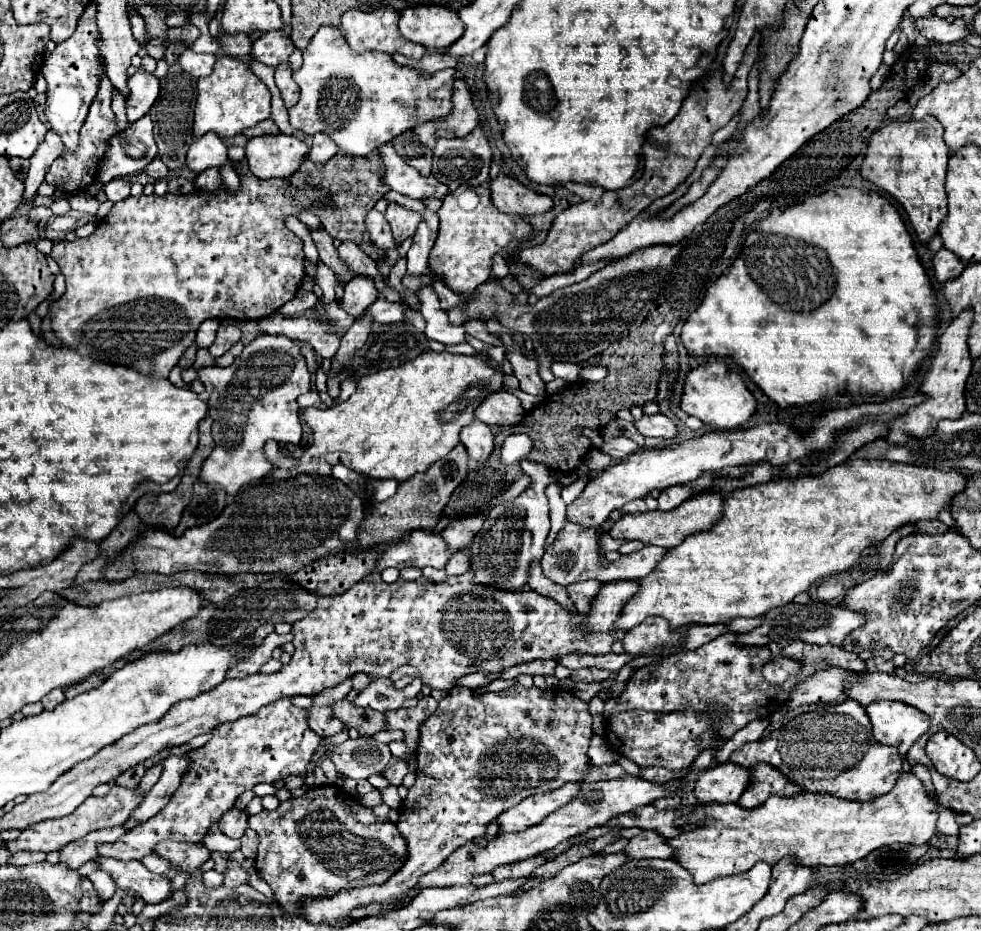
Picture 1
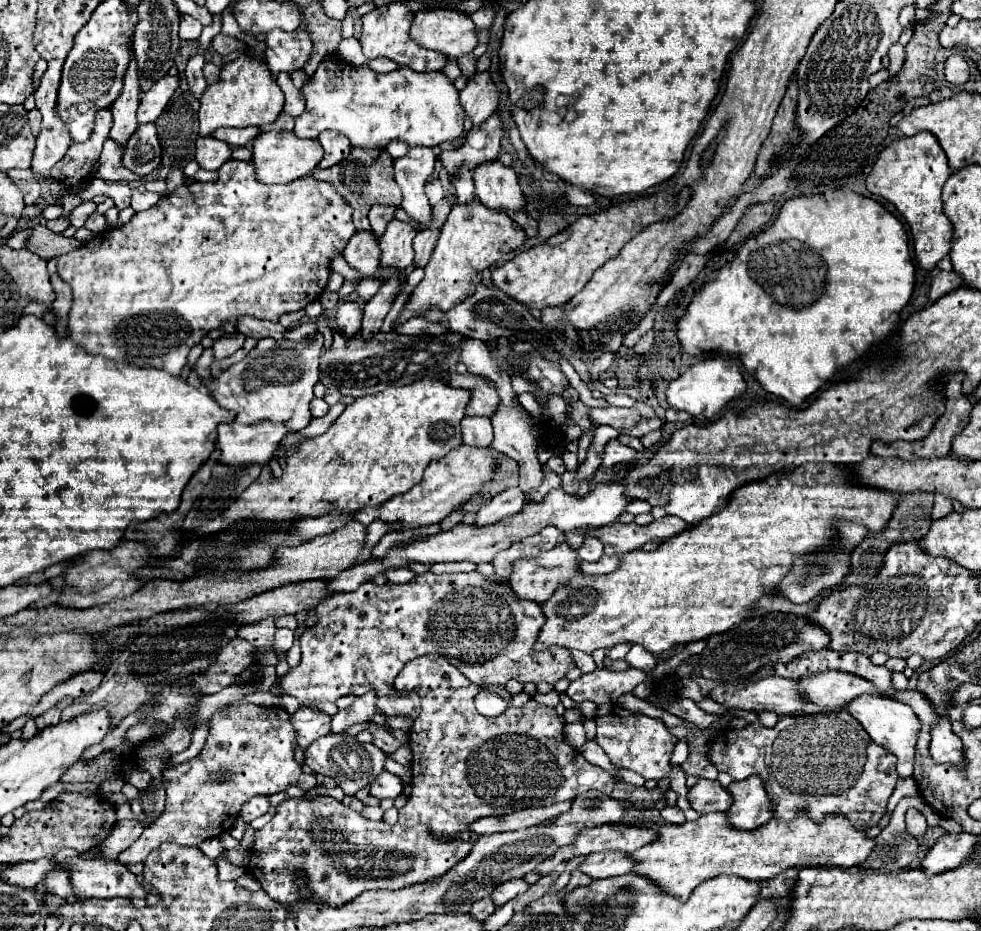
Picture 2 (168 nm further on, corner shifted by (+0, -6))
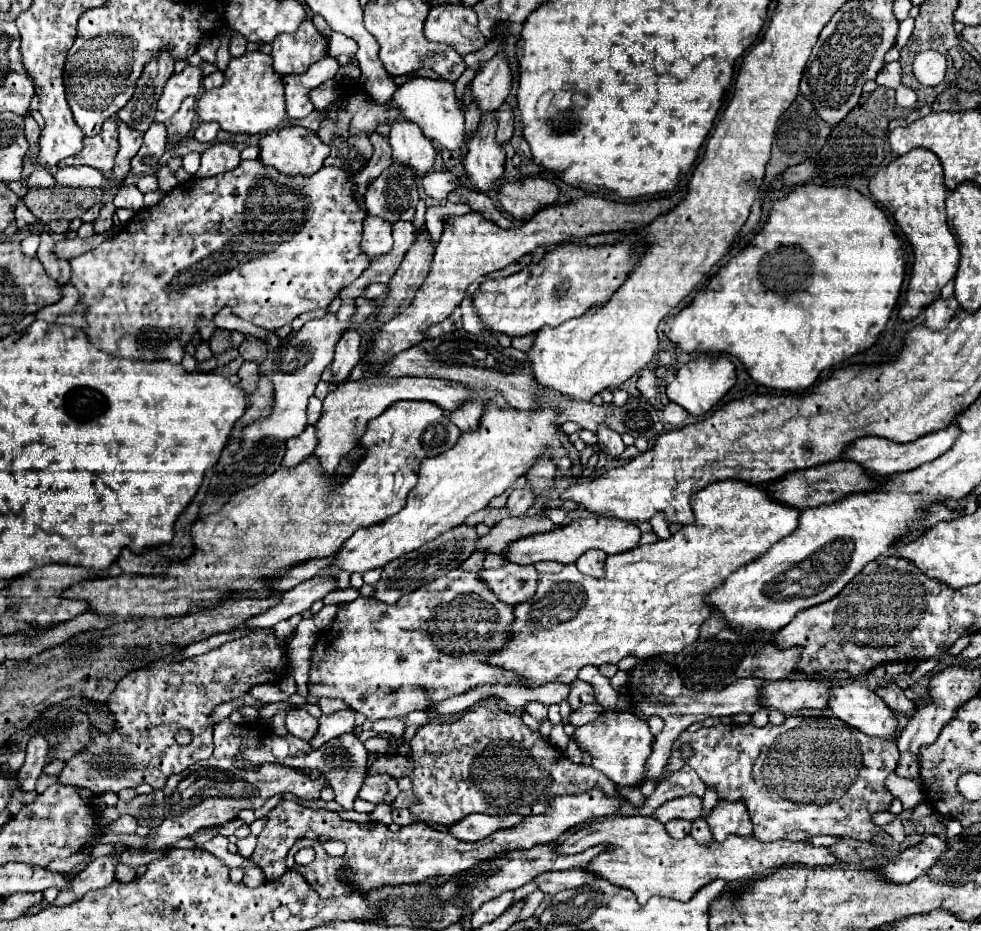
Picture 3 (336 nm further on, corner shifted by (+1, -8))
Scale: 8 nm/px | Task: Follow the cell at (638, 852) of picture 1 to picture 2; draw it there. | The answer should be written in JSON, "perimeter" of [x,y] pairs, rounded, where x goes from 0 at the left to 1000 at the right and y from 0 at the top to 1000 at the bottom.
{"perimeter":[[[617,914],[600,918],[590,933],[604,944],[619,944],[643,938],[645,931],[649,931],[649,927],[645,927],[641,918],[633,918],[633,914]]]}

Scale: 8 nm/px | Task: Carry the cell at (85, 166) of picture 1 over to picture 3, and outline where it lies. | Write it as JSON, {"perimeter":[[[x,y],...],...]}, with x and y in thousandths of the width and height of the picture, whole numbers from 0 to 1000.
{"perimeter":[[[110,128],[98,147],[90,147],[86,151],[86,160],[80,166],[61,173],[59,179],[63,182],[69,177],[90,177],[110,188],[116,179],[118,160],[120,160],[120,134],[116,128]]]}

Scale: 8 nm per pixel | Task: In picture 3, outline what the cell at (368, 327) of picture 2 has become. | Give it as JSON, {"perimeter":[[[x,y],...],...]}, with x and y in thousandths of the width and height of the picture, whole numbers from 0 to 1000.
{"perimeter":[[[432,246],[430,250],[426,250],[420,267],[416,267],[416,272],[412,274],[408,289],[398,300],[398,315],[391,328],[387,328],[387,338],[383,340],[387,347],[393,347],[414,328],[418,328],[424,310],[432,304],[432,298],[436,295],[440,274],[442,274],[442,261],[438,259],[436,248]]]}

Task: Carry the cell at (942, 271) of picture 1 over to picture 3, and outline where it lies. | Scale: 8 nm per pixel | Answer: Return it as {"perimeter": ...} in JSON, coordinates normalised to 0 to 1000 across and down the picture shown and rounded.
{"perimeter":[[[956,321],[954,325],[950,325],[942,338],[944,338],[944,345],[948,349],[948,353],[962,353],[962,349],[966,349],[966,345],[977,336],[979,328],[975,321]]]}

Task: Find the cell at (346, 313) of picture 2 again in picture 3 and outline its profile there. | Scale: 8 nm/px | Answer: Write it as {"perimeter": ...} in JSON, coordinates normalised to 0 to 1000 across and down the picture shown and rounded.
{"perimeter":[[[353,356],[343,371],[343,381],[338,388],[338,411],[345,414],[357,405],[361,392],[369,386],[367,381],[367,360],[365,356]]]}

